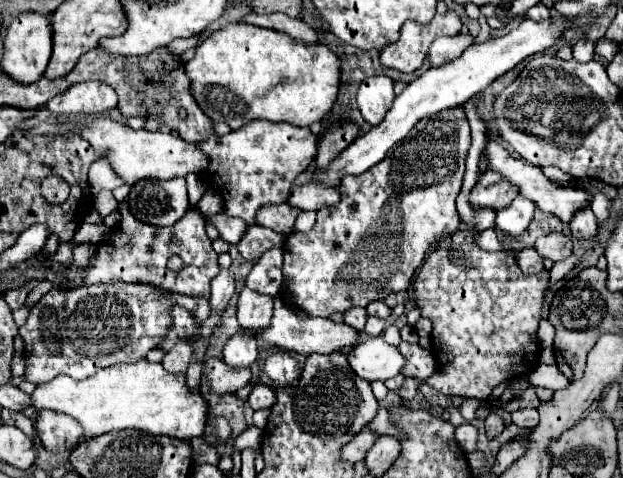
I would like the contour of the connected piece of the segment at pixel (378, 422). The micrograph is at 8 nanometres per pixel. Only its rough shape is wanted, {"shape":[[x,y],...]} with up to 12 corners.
{"shape":[[379,409],[366,427],[400,440],[405,434],[392,425],[393,417]]}

